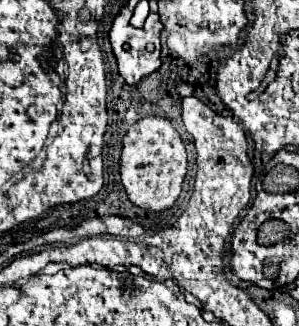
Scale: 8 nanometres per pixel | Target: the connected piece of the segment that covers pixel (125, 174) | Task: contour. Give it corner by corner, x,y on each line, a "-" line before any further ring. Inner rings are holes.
144,116
136,124
132,124
128,134
124,136
122,156
120,156
120,176
122,176
122,184
128,192
130,202
140,208
150,208
156,212
170,208
176,202
180,190
182,191
178,200
182,196
188,196
188,202
182,208
182,212
190,201
198,169
196,166
197,153
188,151
183,142
194,143
194,139
187,132
182,120
180,124
171,123
162,116

